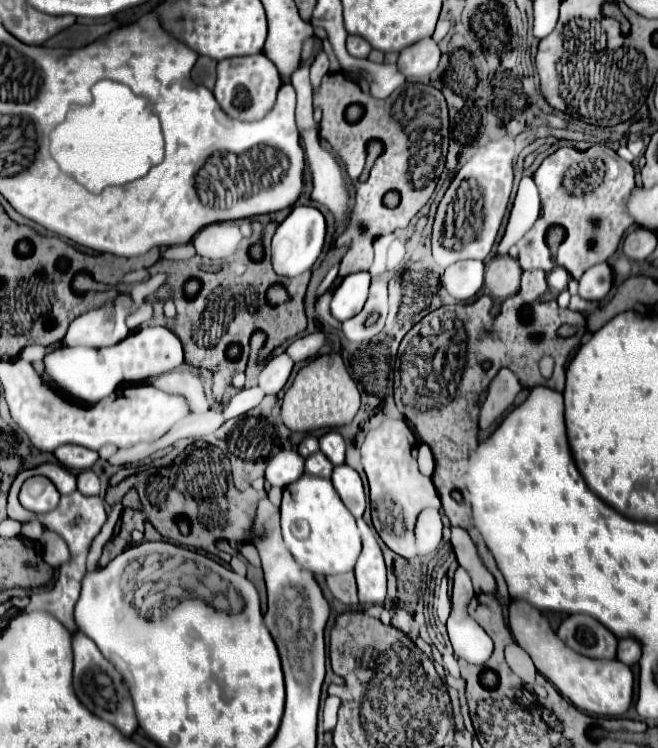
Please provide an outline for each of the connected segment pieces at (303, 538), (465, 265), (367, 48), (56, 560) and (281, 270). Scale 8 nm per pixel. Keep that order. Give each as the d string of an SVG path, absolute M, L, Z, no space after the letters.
M303 474L299 480L289 484L283 490L281 502L281 530L283 540L299 564L309 568L313 574L343 574L355 568L355 560L359 556L361 540L355 518L335 492L329 480Z
M461 260L461 262L451 264L441 276L441 284L457 300L473 298L483 286L483 262Z
M347 36L347 50L351 56L355 58L367 58L371 52L371 44L367 40L363 40L361 36Z
M43 530L43 560L47 564L65 564L71 560L71 552L67 548L67 544L59 538L57 532L53 530Z
M295 206L291 214L279 224L275 236L273 236L273 268L281 276L299 276L305 270L309 270L315 260L319 258L323 250L321 242L321 230L325 230L325 218L321 212L313 206Z

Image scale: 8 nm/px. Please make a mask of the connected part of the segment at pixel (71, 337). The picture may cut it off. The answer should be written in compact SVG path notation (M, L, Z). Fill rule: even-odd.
M121 294L113 304L91 310L75 318L67 330L63 344L89 346L89 348L119 344L129 334L129 328L125 324L127 314L129 310L123 308L123 294Z

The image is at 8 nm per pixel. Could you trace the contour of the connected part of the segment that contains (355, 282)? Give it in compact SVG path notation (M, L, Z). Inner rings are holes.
M357 272L343 278L339 288L333 292L331 314L339 322L355 316L367 300L367 290L369 290L369 272Z

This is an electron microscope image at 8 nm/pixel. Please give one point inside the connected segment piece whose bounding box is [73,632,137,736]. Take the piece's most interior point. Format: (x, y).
(98, 685)

